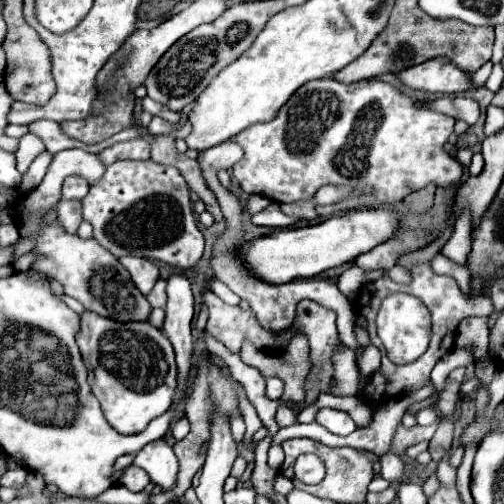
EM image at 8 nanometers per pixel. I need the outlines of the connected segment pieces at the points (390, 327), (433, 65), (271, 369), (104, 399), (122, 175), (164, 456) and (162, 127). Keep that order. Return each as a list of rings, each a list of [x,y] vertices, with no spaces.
[[[394,293],[382,301],[382,307],[378,311],[378,337],[382,339],[382,345],[386,347],[388,359],[394,365],[404,365],[416,361],[430,343],[430,311],[412,295],[406,293]]]
[[[436,57],[426,63],[408,67],[398,73],[398,79],[406,87],[410,87],[414,91],[422,91],[422,93],[452,95],[452,93],[460,93],[460,91],[466,91],[472,87],[468,73],[458,69],[444,57]]]
[[[297,333],[291,339],[284,353],[280,353],[280,357],[278,357],[278,355],[276,355],[276,357],[270,357],[268,353],[260,353],[258,349],[252,347],[250,341],[244,341],[244,343],[242,343],[240,357],[242,357],[244,363],[256,367],[264,377],[270,377],[270,375],[280,377],[280,379],[284,381],[284,385],[286,385],[286,389],[284,389],[284,393],[282,393],[282,397],[280,397],[282,404],[278,407],[275,415],[276,423],[278,423],[280,428],[297,423],[297,417],[282,417],[284,412],[283,408],[287,407],[285,404],[286,401],[304,401],[304,379],[306,379],[306,371],[310,371],[309,351],[308,340],[302,333]]]
[[[84,311],[76,343],[84,365],[88,367],[88,385],[100,401],[106,421],[122,435],[140,433],[158,415],[172,405],[176,389],[176,361],[170,341],[162,331],[146,323],[118,323]]]
[[[116,161],[106,167],[106,173],[96,181],[82,199],[82,217],[94,227],[94,239],[104,245],[114,257],[134,255],[162,261],[180,269],[194,267],[204,251],[204,237],[196,227],[190,189],[176,167],[164,167],[154,161]]]
[[[152,441],[146,447],[142,447],[132,465],[144,469],[152,483],[160,485],[162,491],[172,491],[176,487],[176,475],[178,475],[178,459],[170,445],[164,441]]]
[[[154,117],[152,123],[148,125],[148,131],[152,135],[162,135],[162,133],[170,133],[172,131],[172,125],[168,121],[164,121],[162,117]]]

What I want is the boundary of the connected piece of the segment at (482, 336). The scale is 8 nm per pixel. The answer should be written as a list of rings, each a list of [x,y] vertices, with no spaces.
[[[488,315],[486,317],[468,317],[460,323],[456,335],[456,347],[474,345],[474,359],[480,359],[488,353]]]

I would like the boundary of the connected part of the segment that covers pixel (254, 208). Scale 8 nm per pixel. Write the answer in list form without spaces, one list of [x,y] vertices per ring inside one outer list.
[[[252,195],[252,197],[248,199],[248,203],[246,203],[246,213],[254,215],[254,213],[262,211],[264,207],[268,207],[268,205],[270,205],[270,199],[266,199],[266,197],[262,197],[262,195]]]

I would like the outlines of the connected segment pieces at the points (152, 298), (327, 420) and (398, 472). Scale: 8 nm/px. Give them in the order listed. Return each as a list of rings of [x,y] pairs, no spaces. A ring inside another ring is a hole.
[[[160,277],[154,285],[154,289],[150,291],[150,295],[146,297],[152,307],[164,307],[166,305],[166,291],[164,289],[166,289],[166,281]]]
[[[320,409],[316,421],[334,435],[350,435],[356,429],[354,421],[344,411],[338,409]]]
[[[386,453],[380,457],[380,461],[382,461],[380,475],[392,485],[400,485],[404,481],[404,465],[400,463],[400,457],[394,453]]]

